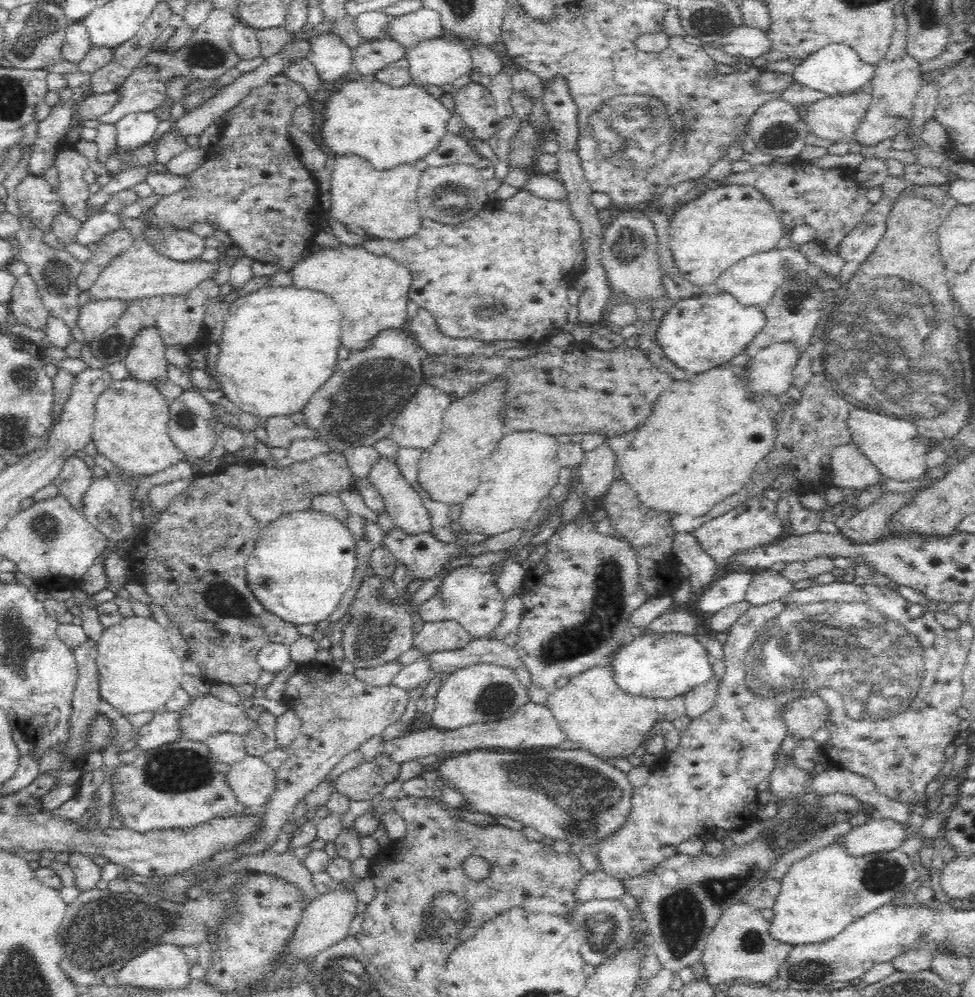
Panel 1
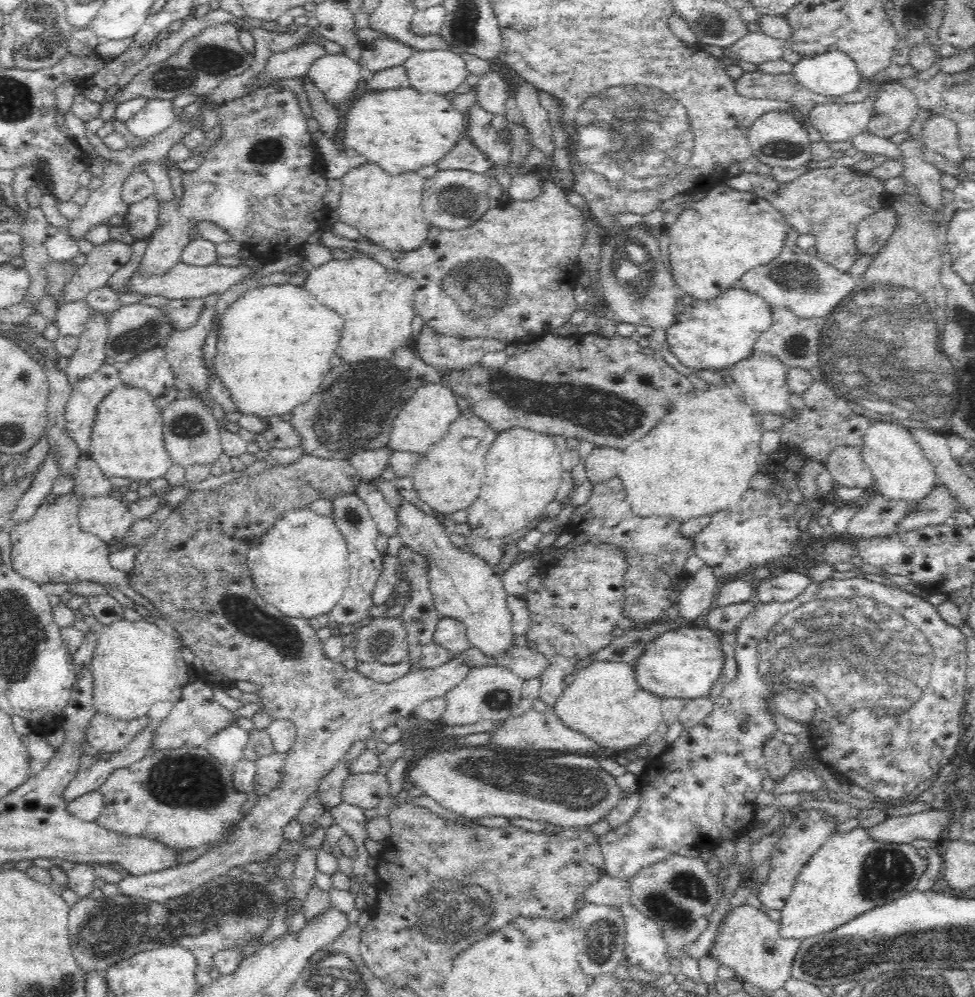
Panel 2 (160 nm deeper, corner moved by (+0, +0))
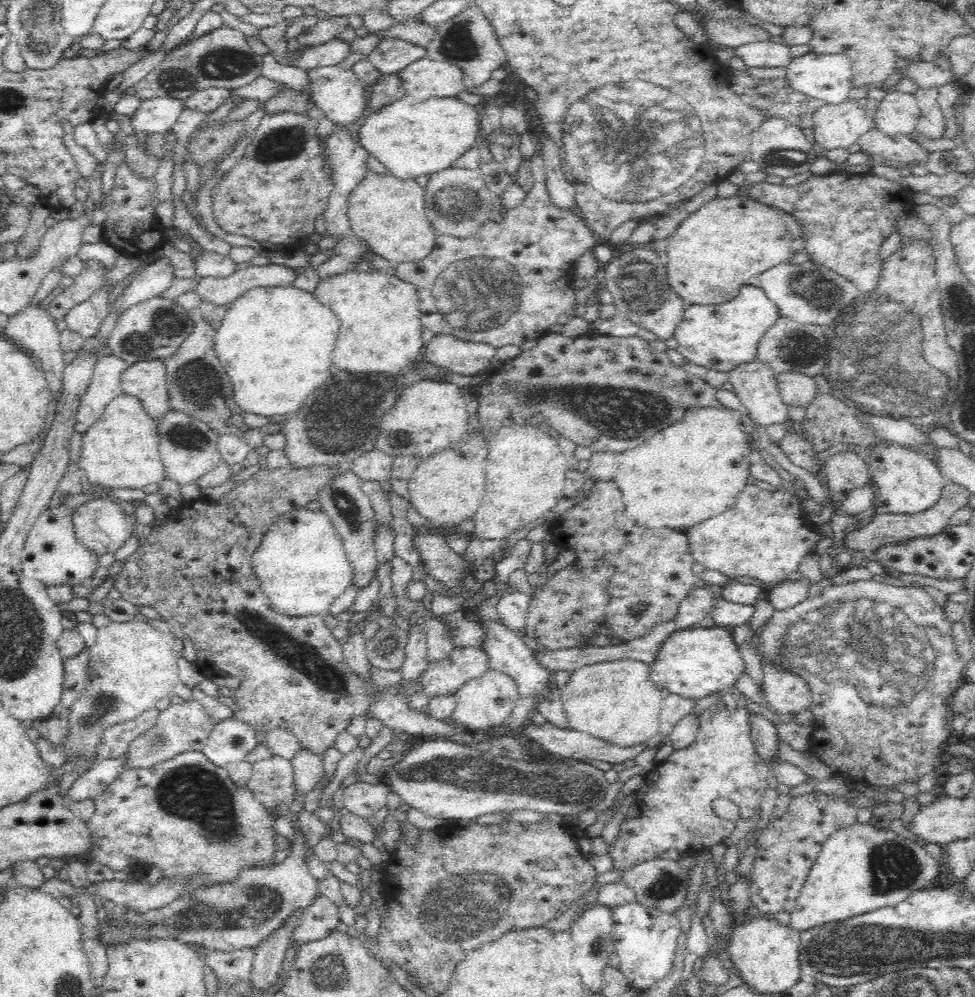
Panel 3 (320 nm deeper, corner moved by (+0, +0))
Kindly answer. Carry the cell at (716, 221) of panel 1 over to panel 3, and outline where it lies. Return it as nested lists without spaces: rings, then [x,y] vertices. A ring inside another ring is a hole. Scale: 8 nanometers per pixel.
[[[750,197],[714,198],[669,237],[667,282],[686,304],[722,304],[734,300],[752,276],[787,262],[793,255],[792,242],[780,210]]]

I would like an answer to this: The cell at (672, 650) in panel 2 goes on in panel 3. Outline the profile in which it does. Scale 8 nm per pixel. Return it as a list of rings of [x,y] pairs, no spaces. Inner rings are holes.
[[[693,627],[677,631],[662,644],[654,664],[650,666],[651,682],[665,693],[694,700],[736,689],[738,679],[746,670],[738,649],[733,635],[722,627]]]

